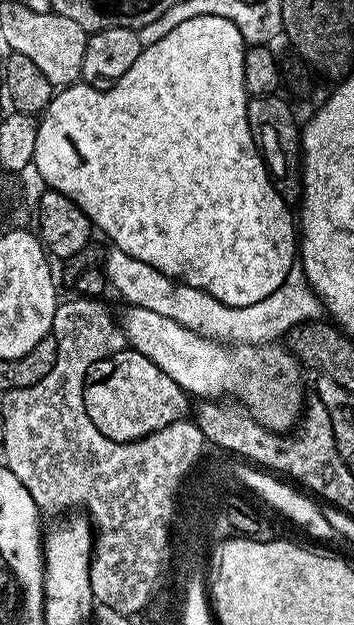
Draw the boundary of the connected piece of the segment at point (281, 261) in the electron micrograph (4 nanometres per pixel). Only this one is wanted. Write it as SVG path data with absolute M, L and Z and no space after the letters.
M200 16L199 18L187 18L187 22L179 22L179 26L175 26L175 30L171 30L171 34L167 34L167 38L159 38L159 42L155 42L151 46L141 49L139 58L135 58L135 66L131 66L131 70L127 70L127 74L123 74L116 82L110 83L106 92L100 92L100 87L94 86L89 82L78 82L70 84L69 87L60 89L54 95L52 102L47 105L43 115L40 117L37 126L37 137L35 138L35 154L33 155L32 167L37 168L37 172L46 180L48 187L54 192L61 192L67 198L71 198L83 210L83 214L87 214L87 218L92 222L94 229L98 233L101 232L106 236L104 239L113 248L120 253L131 254L131 258L145 262L148 267L159 270L165 276L178 281L187 286L195 286L199 290L203 290L207 294L211 294L211 298L219 298L219 302L223 302L227 306L251 306L255 302L263 302L263 298L267 298L267 294L275 294L275 290L279 290L279 286L288 277L289 272L295 267L295 261L299 256L299 228L295 223L295 216L291 213L290 205L285 203L285 199L275 190L272 180L269 179L269 169L265 167L264 160L261 159L261 152L257 149L257 143L253 140L251 134L251 126L247 122L247 106L250 97L245 91L245 83L243 82L243 58L245 57L245 49L247 45L243 34L239 34L239 26L235 26L235 22L231 22L227 18L219 18L218 16Z

